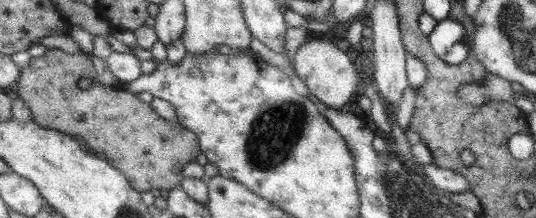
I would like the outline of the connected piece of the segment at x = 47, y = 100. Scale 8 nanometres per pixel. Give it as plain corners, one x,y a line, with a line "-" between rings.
50,48
42,56
32,57
31,63
20,72
17,93
31,111
37,125
45,129
56,129
73,137
80,136
93,153
104,156
109,164
123,172
125,178
137,191
149,192
158,188
164,193
181,187
185,167
196,162
201,154
200,139
196,133
180,125
179,121
169,121
157,115
151,104
141,101
140,96
120,87
103,85
97,79
96,65
83,51
74,54
61,49

